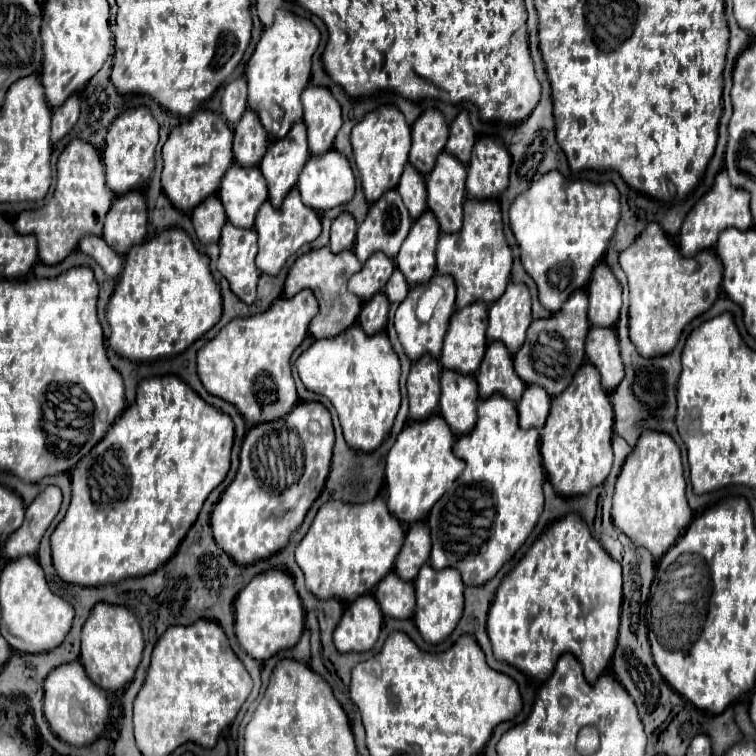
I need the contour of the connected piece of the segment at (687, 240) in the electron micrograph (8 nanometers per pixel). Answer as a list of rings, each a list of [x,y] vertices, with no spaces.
[[[723,168],[717,176],[715,182],[711,186],[711,190],[707,194],[701,196],[701,200],[689,210],[689,214],[685,216],[685,222],[681,226],[679,232],[679,250],[683,252],[683,256],[693,256],[703,248],[713,248],[717,242],[717,236],[721,230],[725,228],[739,228],[739,230],[747,230],[753,226],[753,216],[751,216],[751,206],[749,206],[749,192],[743,188],[735,188],[727,176],[727,170]]]

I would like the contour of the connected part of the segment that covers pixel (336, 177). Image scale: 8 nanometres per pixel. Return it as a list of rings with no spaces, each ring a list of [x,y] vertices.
[[[331,148],[331,152],[325,152],[323,156],[311,156],[307,160],[307,164],[303,166],[303,170],[299,174],[297,188],[301,192],[303,204],[321,212],[321,210],[329,210],[333,206],[349,202],[355,192],[355,178],[353,178],[353,172],[351,172],[347,158]]]

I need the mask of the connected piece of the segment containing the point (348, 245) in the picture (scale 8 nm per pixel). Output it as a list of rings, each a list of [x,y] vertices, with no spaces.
[[[341,212],[331,224],[331,244],[329,244],[329,248],[333,252],[351,250],[353,242],[355,242],[355,234],[357,234],[357,222],[355,222],[353,214]]]

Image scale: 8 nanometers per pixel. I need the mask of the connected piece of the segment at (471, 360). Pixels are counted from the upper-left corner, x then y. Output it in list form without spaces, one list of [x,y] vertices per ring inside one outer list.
[[[469,304],[467,308],[455,310],[445,334],[441,366],[463,374],[475,374],[487,348],[485,332],[487,304]]]

